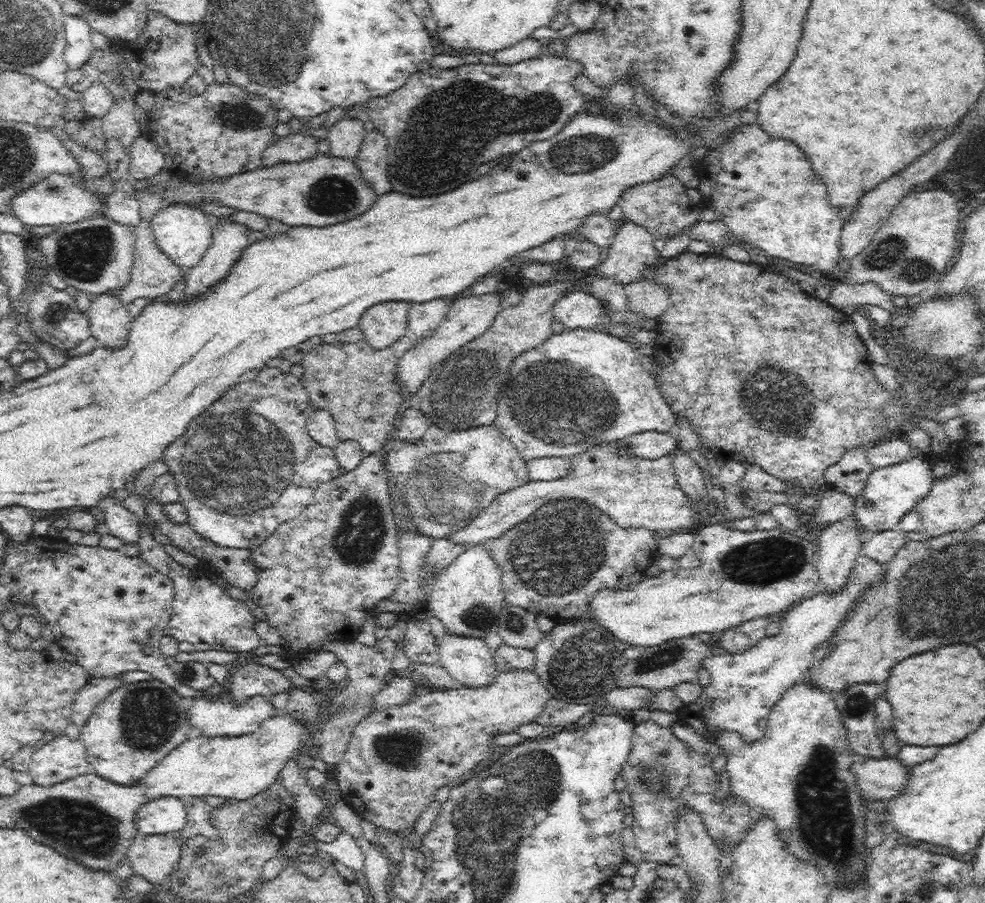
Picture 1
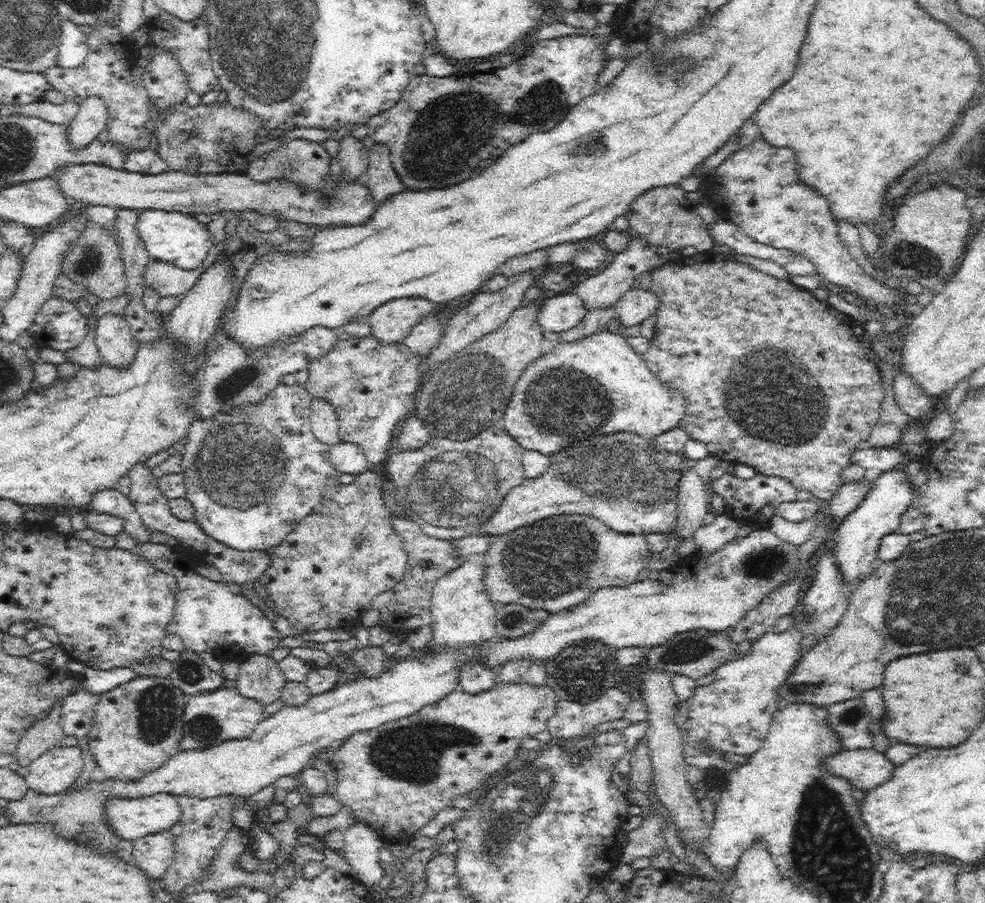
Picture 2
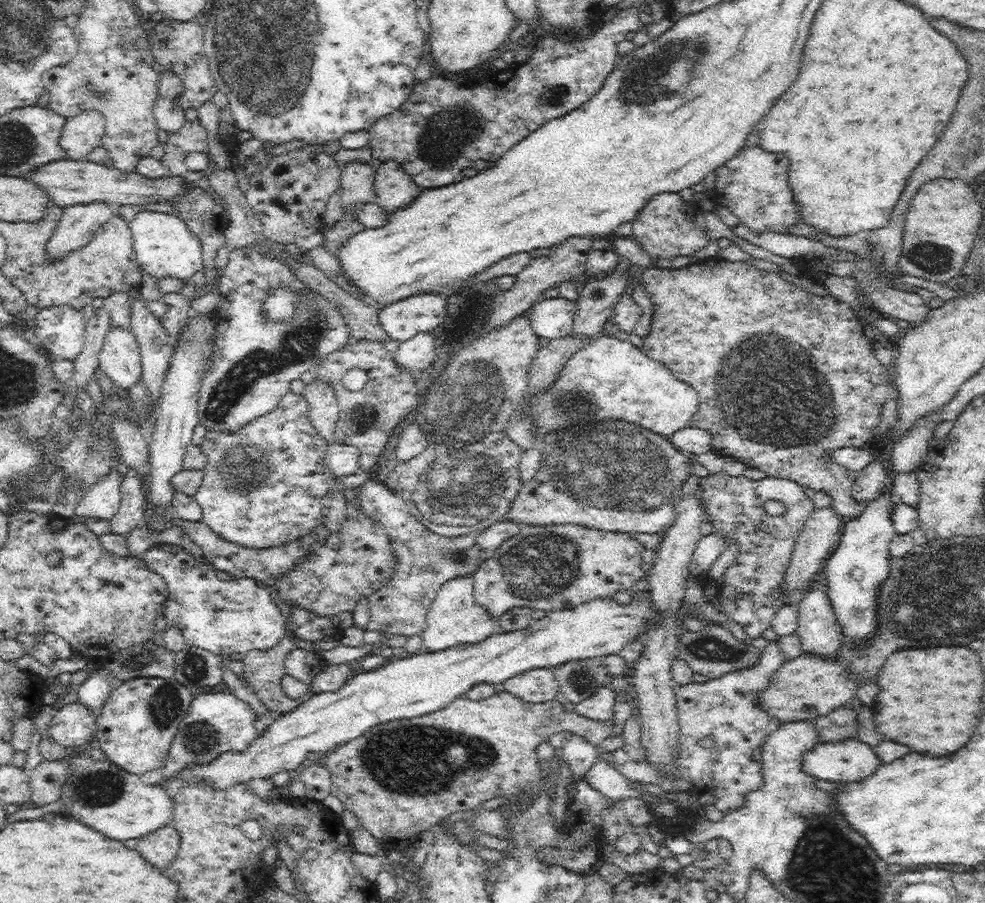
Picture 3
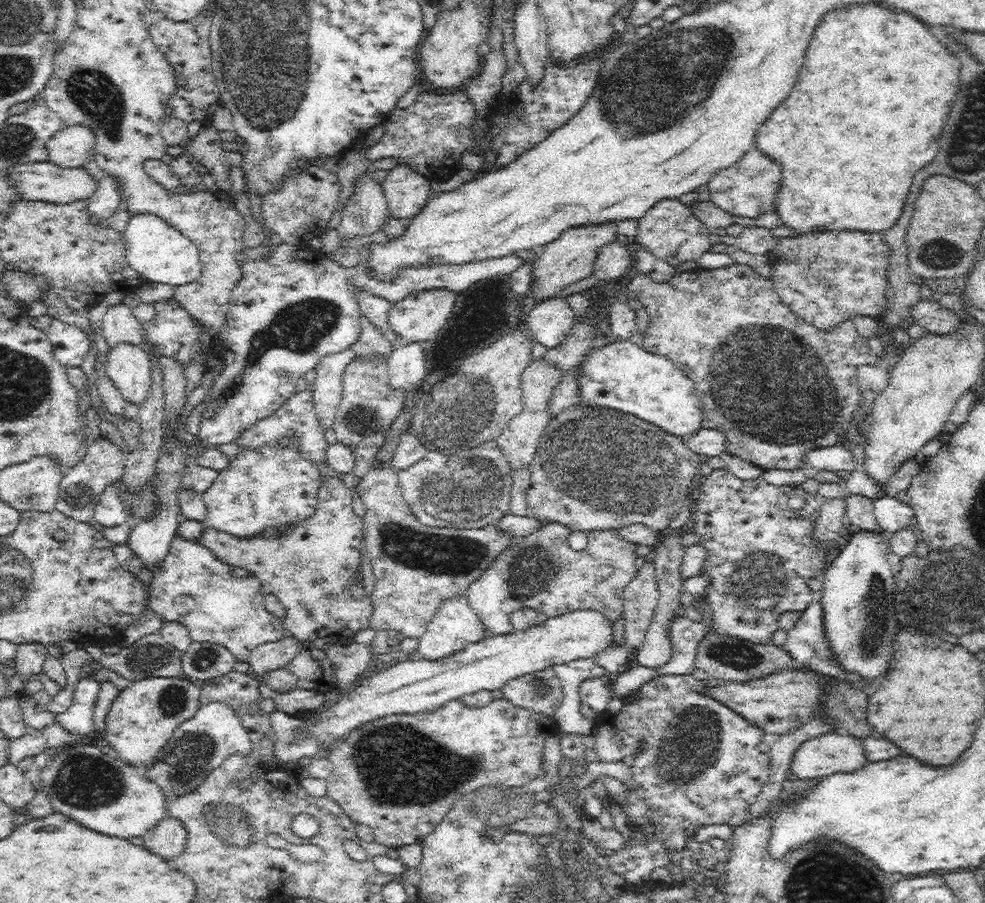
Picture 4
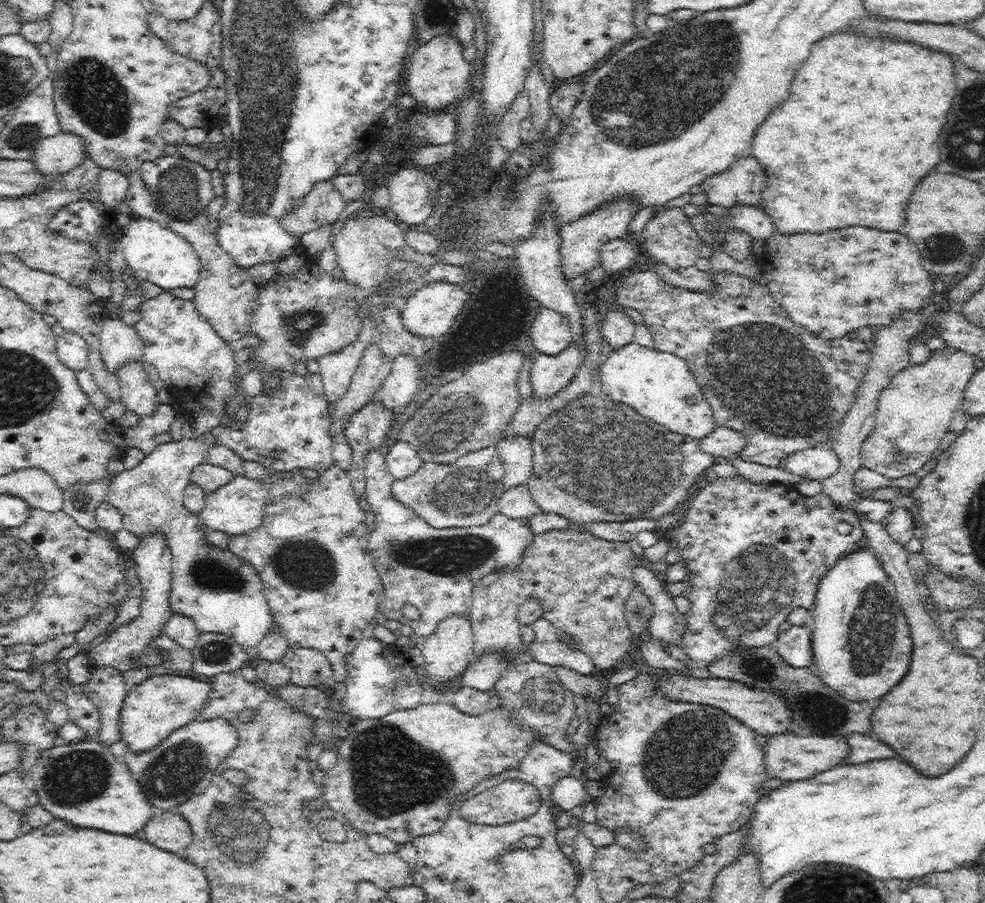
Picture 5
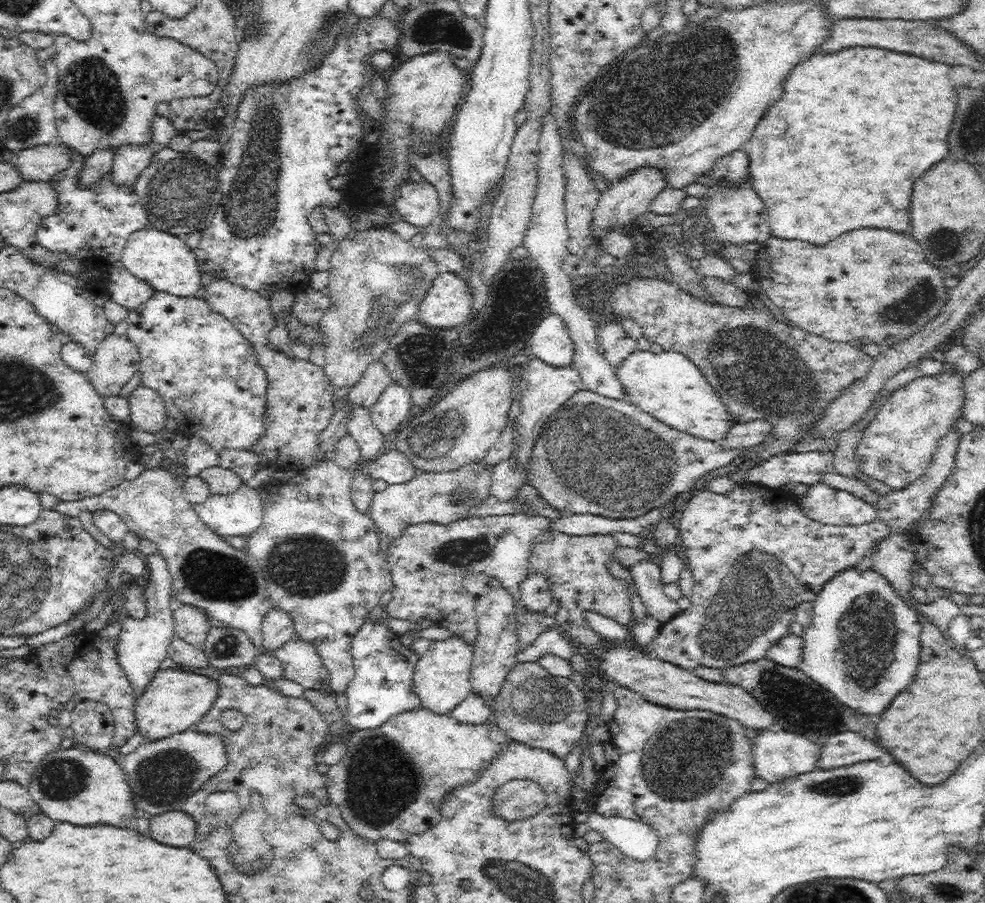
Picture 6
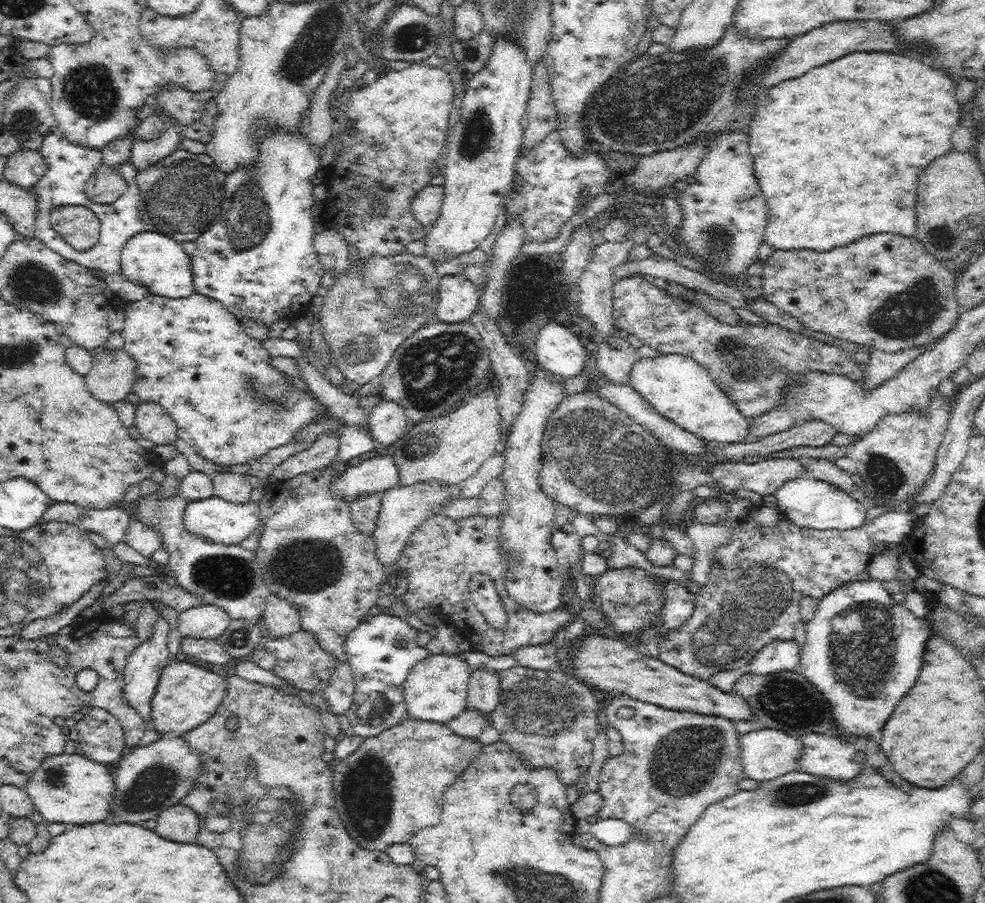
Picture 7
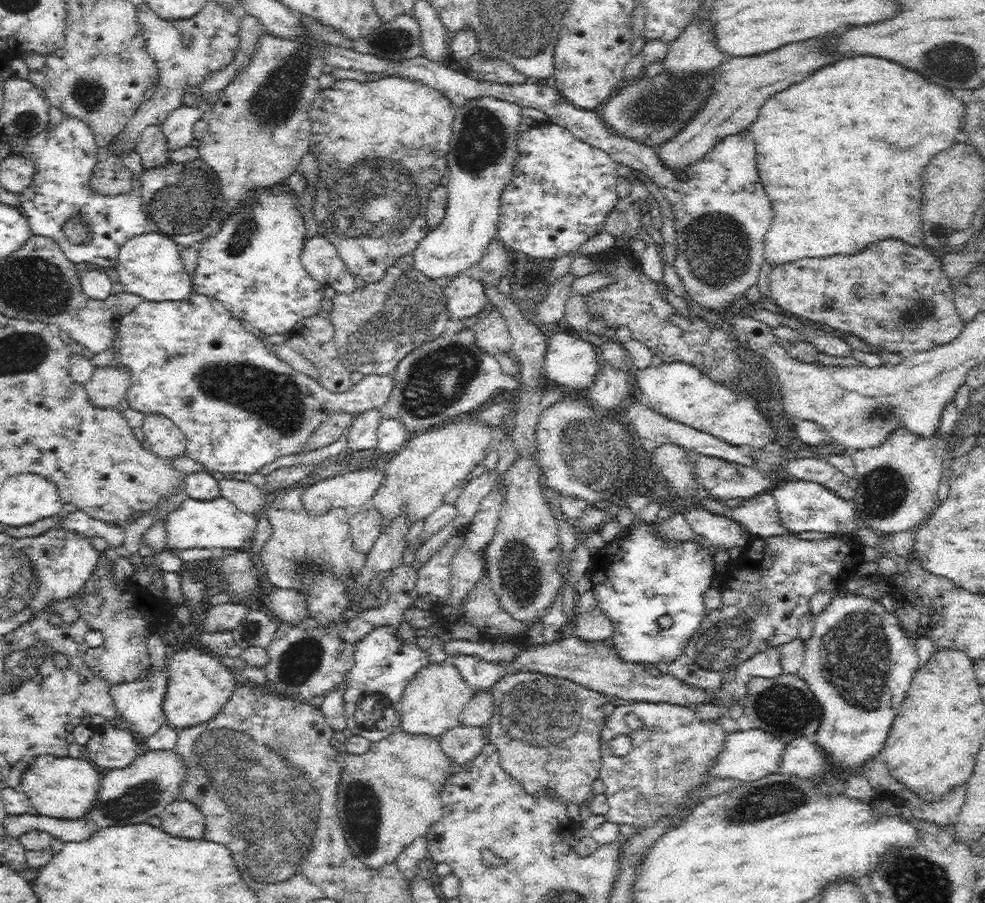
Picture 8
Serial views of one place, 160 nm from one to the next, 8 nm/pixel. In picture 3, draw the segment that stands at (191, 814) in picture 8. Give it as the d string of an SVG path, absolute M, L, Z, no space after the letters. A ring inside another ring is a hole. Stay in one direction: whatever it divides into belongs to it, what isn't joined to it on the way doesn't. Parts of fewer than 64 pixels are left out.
M166 825L140 837L135 850L148 864L164 872L174 861L178 847L178 831L171 825Z

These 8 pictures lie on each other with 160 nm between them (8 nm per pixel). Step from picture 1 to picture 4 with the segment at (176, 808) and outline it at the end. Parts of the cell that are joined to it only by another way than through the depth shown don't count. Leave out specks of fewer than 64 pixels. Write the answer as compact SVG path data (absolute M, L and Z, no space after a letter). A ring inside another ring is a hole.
M79 743L59 750L54 762L42 770L41 786L50 793L50 799L52 799L56 812L66 814L66 816L78 820L80 824L84 824L96 832L104 832L108 836L120 836L120 838L142 836L166 818L168 795L164 789L153 784L141 770L119 761L114 755L104 754L100 748L94 745Z

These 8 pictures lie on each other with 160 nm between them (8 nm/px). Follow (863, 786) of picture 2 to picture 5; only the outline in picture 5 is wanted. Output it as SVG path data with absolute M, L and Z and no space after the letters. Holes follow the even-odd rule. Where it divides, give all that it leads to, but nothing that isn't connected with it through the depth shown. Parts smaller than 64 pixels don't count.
M776 736L766 745L768 772L770 777L780 778L783 782L801 781L845 765L850 760L852 749L844 737L834 736Z

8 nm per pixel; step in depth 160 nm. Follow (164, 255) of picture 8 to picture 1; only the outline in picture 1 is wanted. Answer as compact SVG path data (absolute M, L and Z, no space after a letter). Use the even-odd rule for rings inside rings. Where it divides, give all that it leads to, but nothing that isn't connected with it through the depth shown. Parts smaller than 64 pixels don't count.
M176 201L164 205L164 208L154 217L152 228L161 252L170 258L173 264L178 265L184 271L188 271L192 265L196 265L211 244L212 217L196 203Z

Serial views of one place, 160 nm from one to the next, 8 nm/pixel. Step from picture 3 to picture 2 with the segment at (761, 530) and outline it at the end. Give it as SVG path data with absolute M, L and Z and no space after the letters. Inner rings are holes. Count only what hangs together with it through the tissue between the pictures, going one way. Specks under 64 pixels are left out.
M757 471L752 478L738 478L733 473L725 472L720 478L713 481L709 488L723 497L726 506L725 512L728 515L739 520L755 521L758 527L764 520L768 520L775 514L775 510L781 502L796 501L797 492L797 488L788 479L766 476Z

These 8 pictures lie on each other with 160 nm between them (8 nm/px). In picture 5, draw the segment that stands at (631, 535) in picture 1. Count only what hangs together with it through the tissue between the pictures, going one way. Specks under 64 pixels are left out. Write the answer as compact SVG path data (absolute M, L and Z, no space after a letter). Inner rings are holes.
M567 525L564 526L564 528L559 528L559 526L556 526L556 528L550 528L542 534L534 535L529 544L524 546L520 560L516 560L512 565L498 566L498 568L487 572L484 576L481 576L473 584L472 602L468 612L471 617L472 639L474 640L473 657L477 658L480 656L484 650L488 650L488 646L495 646L496 650L506 650L506 652L510 652L510 654L512 654L512 658L514 658L514 656L519 657L520 652L523 654L523 642L521 640L521 631L516 615L520 606L526 604L528 601L536 601L540 603L540 608L542 610L541 616L546 620L549 620L554 625L554 628L557 628L561 632L570 632L571 636L577 637L576 639L579 641L579 649L592 658L598 671L606 670L606 668L615 668L616 664L622 660L622 656L624 656L626 652L634 650L637 645L637 640L633 638L632 633L630 633L630 629L628 629L623 611L626 604L626 598L628 598L630 590L632 590L635 585L635 566L636 558L630 549L630 544L614 543L612 541L604 540L604 538L596 536L596 534L587 527L580 528Z

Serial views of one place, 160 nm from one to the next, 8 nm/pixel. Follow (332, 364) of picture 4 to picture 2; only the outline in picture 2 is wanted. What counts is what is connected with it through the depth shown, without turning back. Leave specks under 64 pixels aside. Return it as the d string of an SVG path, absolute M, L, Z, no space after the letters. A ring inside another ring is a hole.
M313 400L309 412L312 434L324 444L335 445L341 441L338 417L330 404L324 400Z

